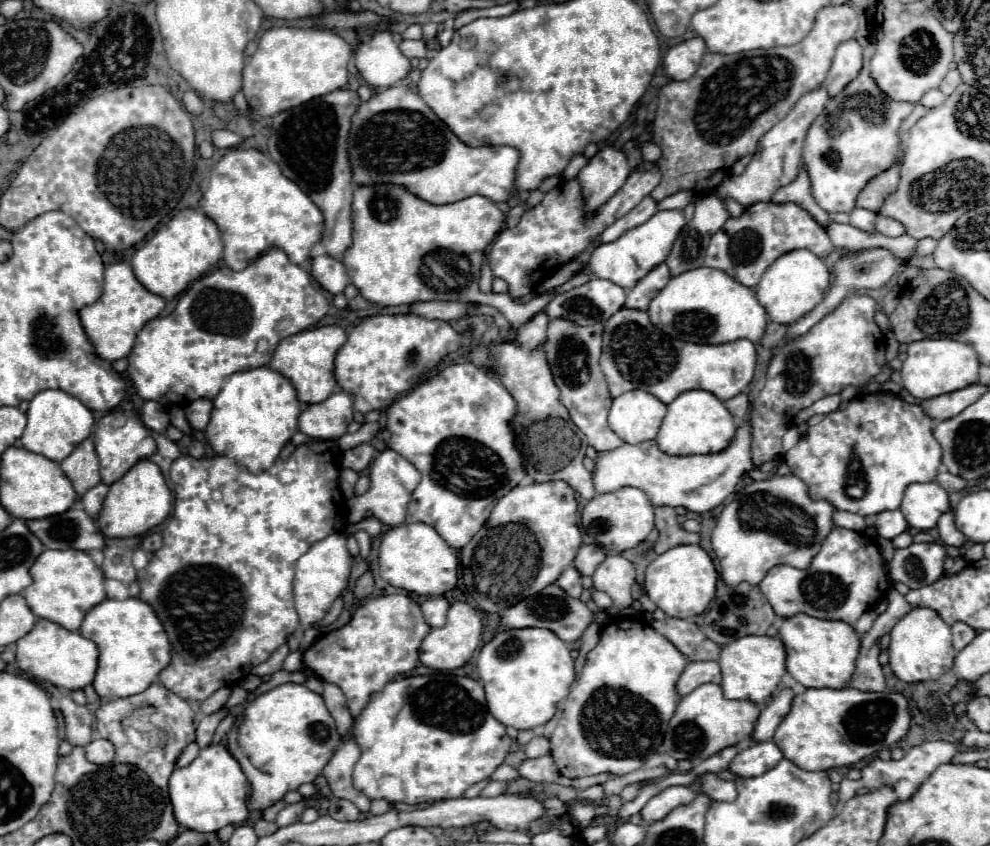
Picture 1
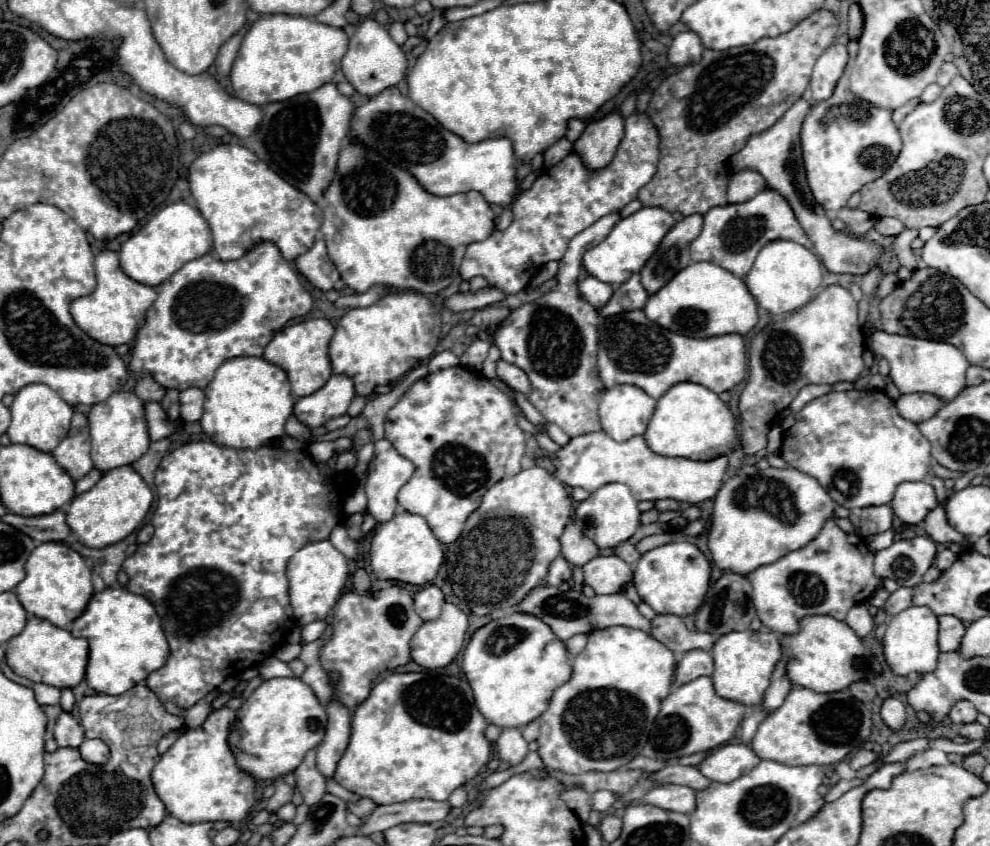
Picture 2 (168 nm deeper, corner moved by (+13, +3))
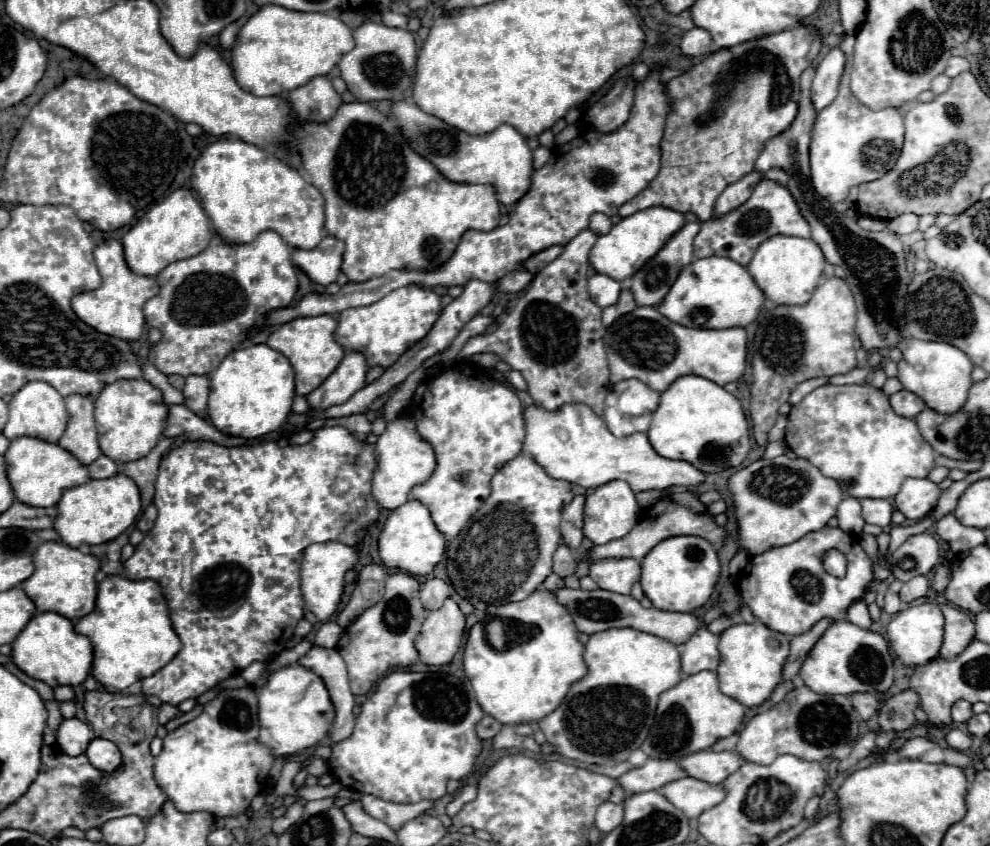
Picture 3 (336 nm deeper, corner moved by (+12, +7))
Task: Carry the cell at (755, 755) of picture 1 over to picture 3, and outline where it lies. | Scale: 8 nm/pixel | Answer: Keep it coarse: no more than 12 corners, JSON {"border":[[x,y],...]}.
{"border":[[703,750],[679,760],[697,780],[721,784],[743,764],[735,752]]}

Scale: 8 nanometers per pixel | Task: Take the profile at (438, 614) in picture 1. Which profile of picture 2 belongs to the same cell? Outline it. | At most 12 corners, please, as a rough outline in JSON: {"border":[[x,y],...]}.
{"border":[[434,584],[414,598],[414,610],[424,622],[438,618],[444,594]]}

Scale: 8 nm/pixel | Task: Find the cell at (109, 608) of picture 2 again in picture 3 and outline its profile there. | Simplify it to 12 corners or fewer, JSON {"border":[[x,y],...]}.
{"border":[[97,574],[77,620],[99,690],[121,692],[181,650],[155,580]]}

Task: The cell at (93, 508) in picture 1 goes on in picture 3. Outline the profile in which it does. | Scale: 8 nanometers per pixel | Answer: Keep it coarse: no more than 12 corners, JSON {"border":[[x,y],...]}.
{"border":[[101,454],[89,464],[91,478],[111,478],[121,468]]}

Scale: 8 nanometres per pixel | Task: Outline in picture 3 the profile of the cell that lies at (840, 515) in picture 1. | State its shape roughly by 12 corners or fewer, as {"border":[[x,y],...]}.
{"border":[[845,498],[837,508],[839,528],[861,534],[863,518],[857,498]]}

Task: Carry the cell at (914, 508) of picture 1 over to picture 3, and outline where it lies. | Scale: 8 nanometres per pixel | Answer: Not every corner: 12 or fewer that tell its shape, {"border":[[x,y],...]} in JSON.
{"border":[[907,478],[895,496],[905,518],[921,520],[941,496],[929,478]]}

